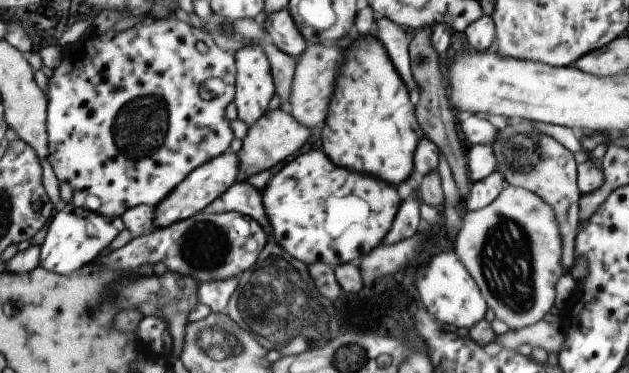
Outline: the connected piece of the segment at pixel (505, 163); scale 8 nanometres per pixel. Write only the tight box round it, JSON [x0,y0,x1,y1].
[490,120,581,272]

